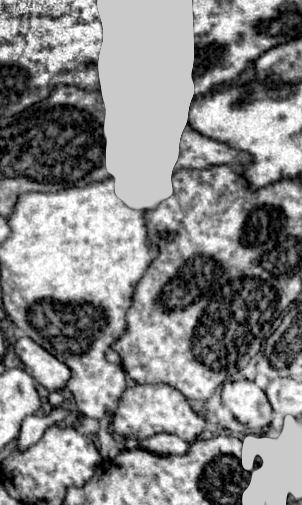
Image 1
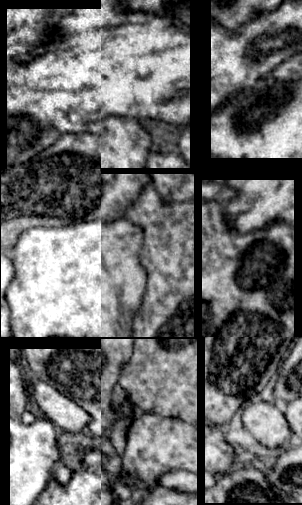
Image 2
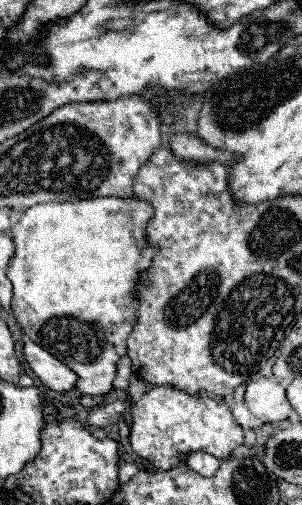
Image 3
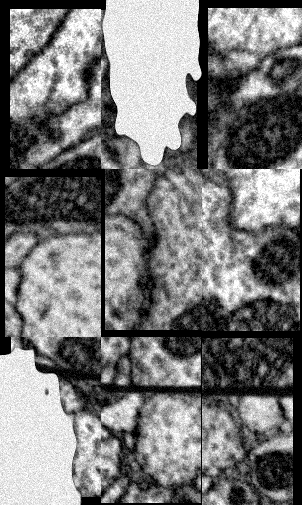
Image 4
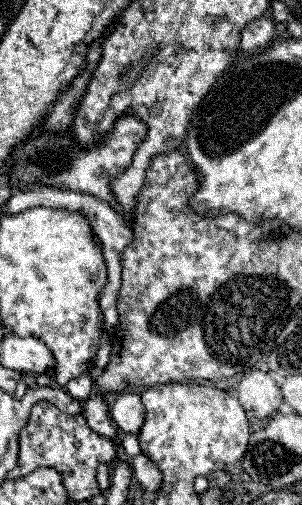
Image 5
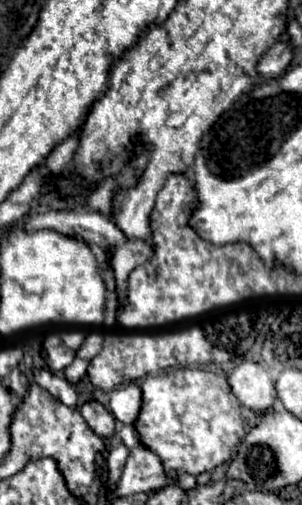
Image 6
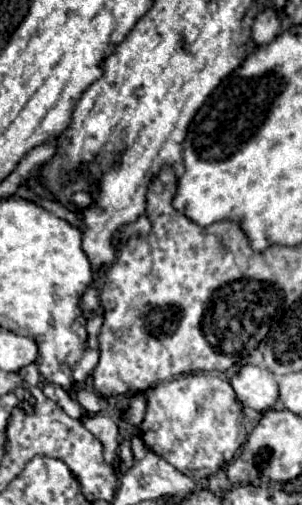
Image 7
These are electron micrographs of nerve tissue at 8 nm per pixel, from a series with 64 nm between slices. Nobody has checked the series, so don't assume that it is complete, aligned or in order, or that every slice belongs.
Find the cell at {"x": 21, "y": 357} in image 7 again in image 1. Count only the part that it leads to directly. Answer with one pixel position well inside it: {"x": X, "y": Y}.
{"x": 54, "y": 374}

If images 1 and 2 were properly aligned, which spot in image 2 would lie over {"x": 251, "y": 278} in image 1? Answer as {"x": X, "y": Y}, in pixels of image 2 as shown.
{"x": 255, "y": 316}

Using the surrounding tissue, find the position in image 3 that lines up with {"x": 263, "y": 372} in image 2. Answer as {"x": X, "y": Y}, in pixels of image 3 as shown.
{"x": 266, "y": 351}

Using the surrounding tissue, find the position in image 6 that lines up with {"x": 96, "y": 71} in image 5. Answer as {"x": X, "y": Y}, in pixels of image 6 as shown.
{"x": 109, "y": 84}

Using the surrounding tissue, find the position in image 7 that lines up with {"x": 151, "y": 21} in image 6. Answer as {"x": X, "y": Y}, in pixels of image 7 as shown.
{"x": 136, "y": 7}

